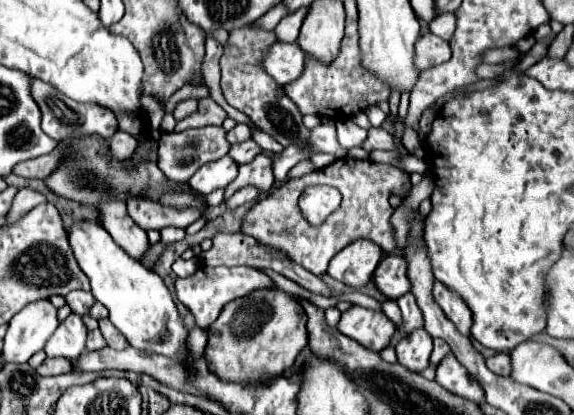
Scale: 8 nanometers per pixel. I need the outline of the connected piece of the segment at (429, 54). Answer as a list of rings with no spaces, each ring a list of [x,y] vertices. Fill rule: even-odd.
[[[427,33],[419,39],[419,47],[417,47],[417,59],[415,59],[415,65],[425,71],[429,67],[435,67],[443,61],[451,59],[451,47],[445,39],[433,35],[433,33]]]

